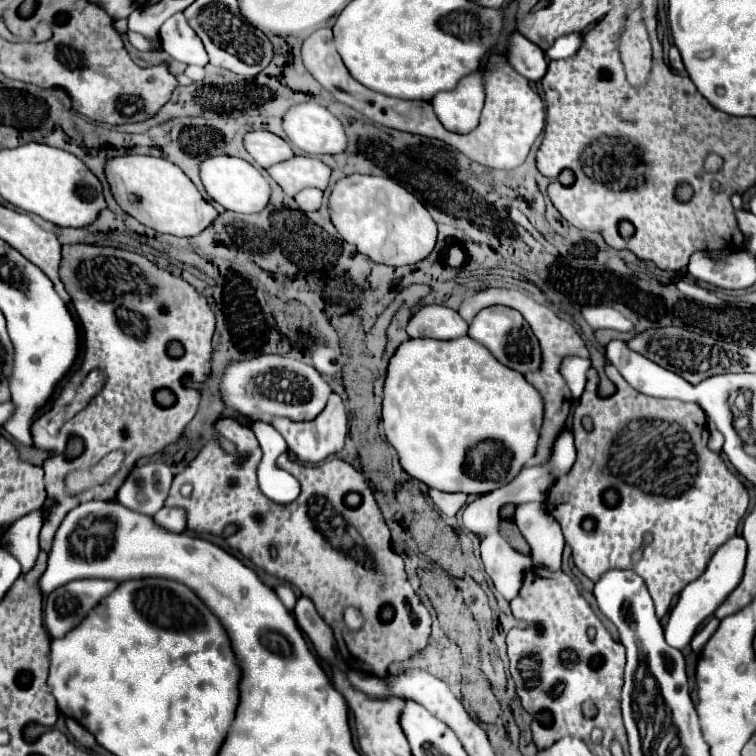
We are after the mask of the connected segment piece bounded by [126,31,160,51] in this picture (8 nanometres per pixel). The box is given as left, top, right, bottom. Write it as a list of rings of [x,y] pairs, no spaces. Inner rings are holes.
[[[128,31],[126,35],[128,35],[128,41],[130,41],[138,51],[150,51],[150,49],[158,49],[158,47],[160,47],[158,39],[156,39],[156,43],[152,45],[152,41],[146,41],[140,33],[132,33],[132,31]]]

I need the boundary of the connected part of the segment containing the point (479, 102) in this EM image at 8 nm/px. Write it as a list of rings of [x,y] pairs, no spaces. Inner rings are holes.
[[[488,61],[480,67],[480,71],[474,71],[474,75],[461,79],[452,91],[440,91],[440,95],[432,97],[432,109],[448,131],[470,133],[478,125],[485,99],[482,81],[486,69]]]

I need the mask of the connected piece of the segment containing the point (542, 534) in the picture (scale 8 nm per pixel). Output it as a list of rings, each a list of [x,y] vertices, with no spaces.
[[[524,503],[516,507],[514,521],[530,545],[532,563],[548,567],[550,571],[560,569],[564,537],[558,521],[544,509],[542,503]]]

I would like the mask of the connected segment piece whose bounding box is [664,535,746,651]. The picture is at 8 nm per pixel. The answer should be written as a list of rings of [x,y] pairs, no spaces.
[[[740,535],[732,537],[728,543],[724,543],[720,547],[720,551],[714,553],[714,557],[710,559],[706,571],[696,581],[688,583],[684,587],[676,607],[670,611],[666,631],[664,631],[668,645],[672,645],[680,651],[684,651],[690,645],[690,639],[696,633],[698,625],[706,617],[714,615],[714,611],[724,603],[724,599],[738,587],[738,583],[742,579],[742,573],[744,573],[744,559],[746,559],[746,541]]]

